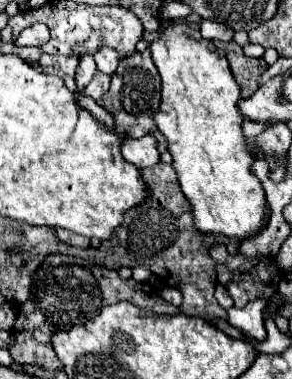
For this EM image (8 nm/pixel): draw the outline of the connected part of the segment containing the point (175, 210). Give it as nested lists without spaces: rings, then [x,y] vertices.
[[[159,161],[153,167],[141,169],[141,177],[147,183],[147,199],[123,213],[123,223],[113,235],[91,251],[93,259],[101,259],[105,267],[121,269],[141,265],[155,273],[165,285],[183,293],[181,311],[203,319],[225,319],[227,311],[213,297],[217,275],[217,261],[211,259],[209,247],[217,243],[219,235],[195,231],[191,203],[183,195],[173,165]]]

